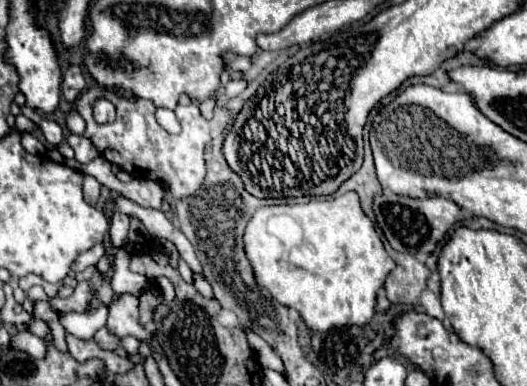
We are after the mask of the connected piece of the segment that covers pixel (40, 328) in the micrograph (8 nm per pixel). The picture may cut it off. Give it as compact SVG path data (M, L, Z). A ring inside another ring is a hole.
M32 318L28 324L26 324L26 330L36 334L38 338L44 338L48 334L48 324L44 320L38 320L38 318Z

